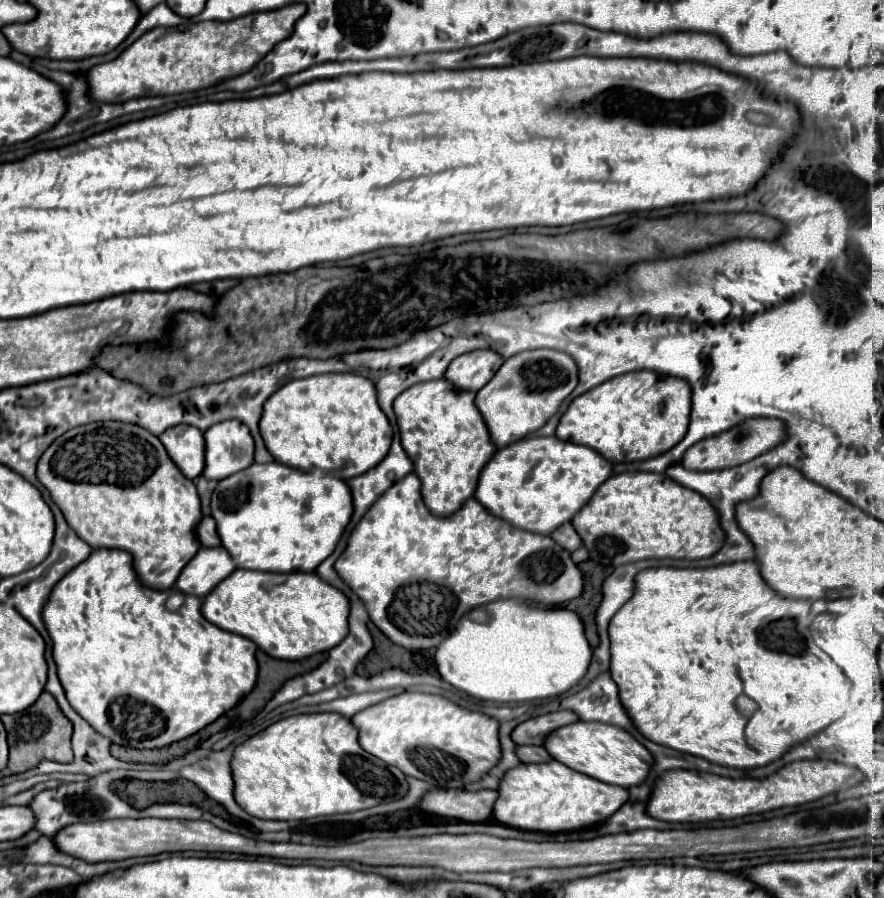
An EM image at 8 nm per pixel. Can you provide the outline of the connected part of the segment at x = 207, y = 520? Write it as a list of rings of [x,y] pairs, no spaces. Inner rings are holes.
[[[204,517],[198,527],[198,537],[202,547],[220,547],[220,537],[216,531],[216,521],[212,517]]]

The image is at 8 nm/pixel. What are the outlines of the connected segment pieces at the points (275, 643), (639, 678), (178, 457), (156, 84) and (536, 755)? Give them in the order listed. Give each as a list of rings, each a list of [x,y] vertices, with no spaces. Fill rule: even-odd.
[[[236,569],[204,597],[202,615],[216,627],[252,639],[274,659],[300,661],[336,647],[348,635],[350,601],[316,573],[262,573]]]
[[[744,561],[744,563],[728,563],[718,567],[706,567],[706,569],[676,569],[676,567],[658,567],[658,569],[644,569],[636,577],[636,595],[612,617],[608,633],[610,633],[610,651],[612,651],[612,663],[610,663],[610,675],[614,683],[620,689],[620,701],[626,707],[628,715],[640,729],[644,737],[648,737],[654,743],[672,747],[682,753],[704,757],[712,763],[736,767],[736,769],[754,769],[764,767],[776,759],[780,759],[786,751],[792,747],[808,741],[816,733],[824,731],[830,723],[838,721],[846,705],[850,701],[850,689],[852,681],[844,675],[844,671],[832,661],[830,655],[826,655],[812,639],[810,625],[812,625],[812,613],[810,613],[810,601],[804,599],[786,599],[780,597],[774,589],[768,587],[768,583],[760,575],[760,567],[756,561]],[[746,695],[752,701],[756,701],[756,711],[752,715],[742,715],[736,709],[736,697]]]
[[[176,425],[160,435],[172,461],[188,479],[196,479],[204,471],[204,435],[192,425]]]
[[[292,3],[292,5],[276,9],[274,13],[260,11],[260,13],[236,17],[232,21],[200,21],[200,23],[188,25],[186,29],[156,27],[156,29],[144,33],[138,41],[134,41],[118,59],[90,69],[90,73],[88,73],[90,95],[104,103],[124,103],[134,97],[172,95],[172,93],[186,93],[186,91],[198,91],[202,87],[212,87],[212,85],[220,83],[222,79],[230,79],[230,77],[242,75],[244,71],[250,71],[276,43],[280,43],[292,35],[294,23],[304,13],[306,13],[304,3]]]
[[[518,747],[518,757],[524,763],[546,763],[546,761],[552,761],[552,755],[544,747]]]

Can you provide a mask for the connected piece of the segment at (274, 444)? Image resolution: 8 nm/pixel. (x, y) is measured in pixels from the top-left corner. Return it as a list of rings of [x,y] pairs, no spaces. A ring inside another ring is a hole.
[[[326,373],[284,385],[264,403],[260,433],[272,457],[282,465],[316,475],[334,473],[340,479],[376,467],[394,435],[388,417],[378,407],[374,383],[356,373]]]

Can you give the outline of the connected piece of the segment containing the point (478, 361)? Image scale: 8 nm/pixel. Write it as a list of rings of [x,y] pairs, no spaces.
[[[492,349],[470,351],[468,355],[456,357],[446,371],[446,379],[462,391],[480,391],[492,375],[500,369],[502,357]]]

